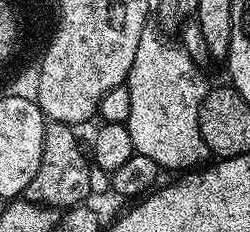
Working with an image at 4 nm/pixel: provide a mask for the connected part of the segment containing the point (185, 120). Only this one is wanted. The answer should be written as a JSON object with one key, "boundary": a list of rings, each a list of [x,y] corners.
{"boundary":[[[147,28],[140,36],[140,44],[136,48],[136,60],[132,60],[132,68],[124,85],[132,96],[132,112],[125,122],[128,132],[132,136],[134,153],[148,156],[156,160],[156,164],[163,170],[178,170],[174,172],[190,172],[201,167],[211,157],[208,144],[200,136],[200,104],[207,96],[208,85],[202,79],[199,63],[193,62],[184,52],[181,45],[165,42],[154,28]]]}

